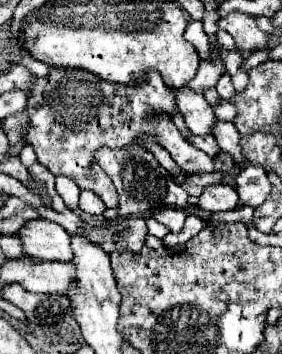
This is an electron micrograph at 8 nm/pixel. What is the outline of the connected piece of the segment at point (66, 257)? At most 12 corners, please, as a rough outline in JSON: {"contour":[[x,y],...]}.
{"contour":[[33,219],[17,231],[33,261],[71,261],[71,235]]}

